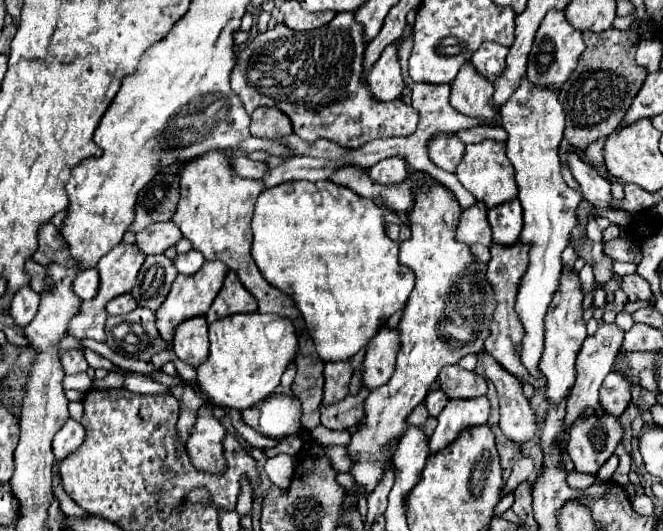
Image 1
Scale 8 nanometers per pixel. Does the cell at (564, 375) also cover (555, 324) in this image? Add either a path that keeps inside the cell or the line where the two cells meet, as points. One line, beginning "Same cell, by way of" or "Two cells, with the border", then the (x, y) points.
Same cell, by way of (567, 350)

